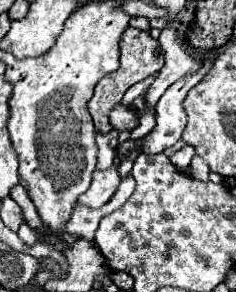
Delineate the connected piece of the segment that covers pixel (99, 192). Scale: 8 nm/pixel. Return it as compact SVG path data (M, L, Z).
M114 165L110 169L106 169L106 171L94 171L92 185L84 195L78 197L78 205L102 207L104 203L110 201L110 197L118 189L118 185L120 185L120 175L118 175Z

